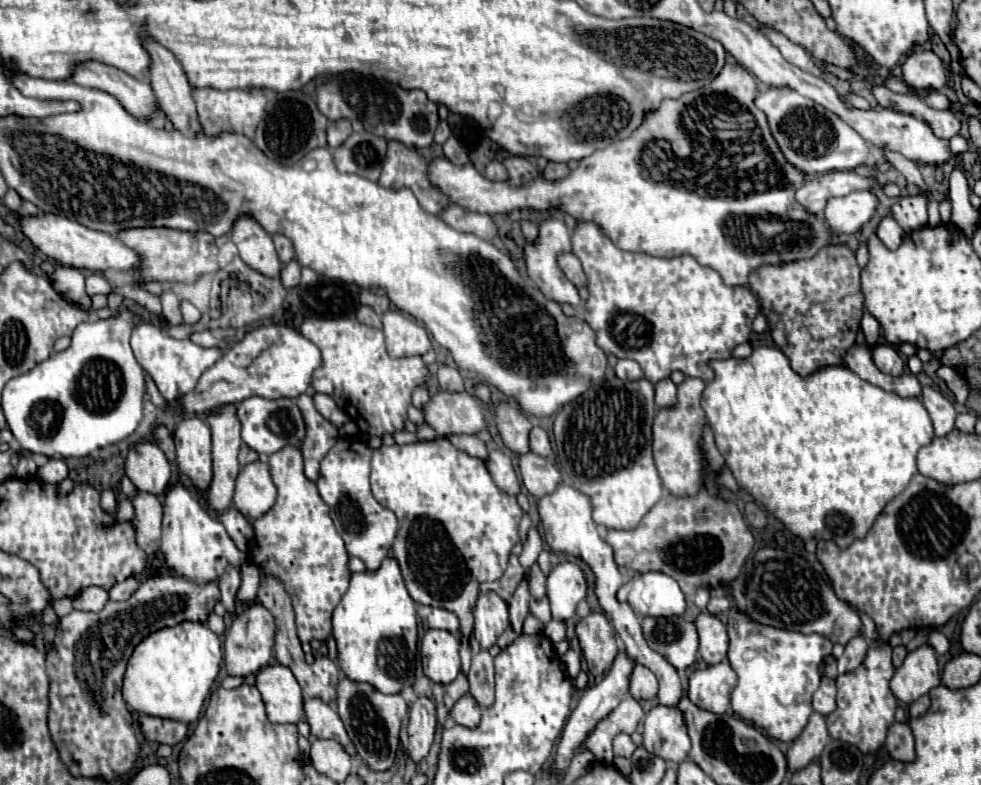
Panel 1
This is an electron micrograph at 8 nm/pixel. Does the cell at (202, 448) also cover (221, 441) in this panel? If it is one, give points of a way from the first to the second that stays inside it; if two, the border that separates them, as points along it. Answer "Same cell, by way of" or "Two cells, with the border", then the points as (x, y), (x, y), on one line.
Two cells, with the border (205, 419), (206, 423), (208, 423), (208, 425), (210, 426), (211, 431), (213, 469), (212, 484), (210, 485), (208, 492), (205, 494)

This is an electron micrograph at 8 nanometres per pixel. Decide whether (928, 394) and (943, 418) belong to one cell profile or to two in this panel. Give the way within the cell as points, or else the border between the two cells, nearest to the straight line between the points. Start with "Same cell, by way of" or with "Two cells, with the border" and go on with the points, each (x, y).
Same cell, by way of (948, 406)

